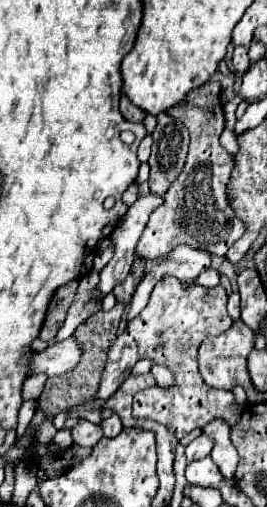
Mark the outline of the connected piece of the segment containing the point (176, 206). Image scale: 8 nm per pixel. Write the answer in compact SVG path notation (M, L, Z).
M208 81L206 85L192 89L182 105L178 103L170 111L166 111L172 117L180 117L180 121L188 127L190 151L182 173L166 191L164 203L150 215L136 245L136 257L144 261L156 261L178 245L188 245L224 257L230 245L244 233L242 221L238 221L238 217L226 203L226 185L234 167L234 157L228 155L218 143L218 137L224 129L220 91L220 83Z

